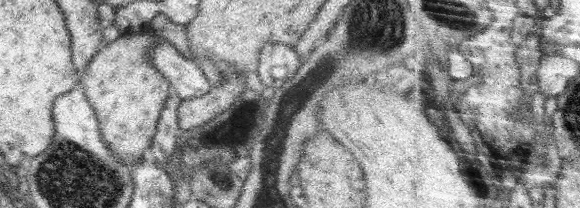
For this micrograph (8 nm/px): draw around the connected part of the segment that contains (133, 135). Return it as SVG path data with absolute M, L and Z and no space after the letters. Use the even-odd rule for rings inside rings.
M143 29L125 33L114 42L104 44L87 64L86 71L80 75L79 79L86 99L96 112L96 120L98 120L98 129L102 133L102 139L108 143L108 147L114 151L116 157L130 167L133 166L134 162L148 154L152 139L155 137L158 121L160 121L160 115L162 115L162 108L166 105L167 97L172 92L171 85L167 83L166 78L149 61L151 49L160 40L166 39L157 35L156 32L144 31Z

